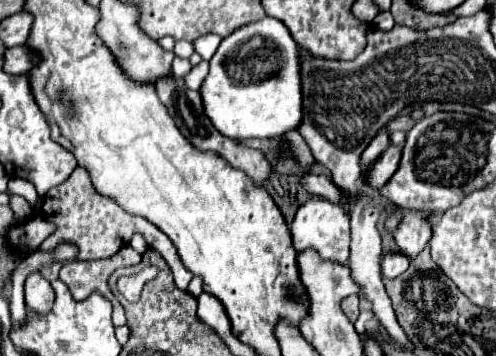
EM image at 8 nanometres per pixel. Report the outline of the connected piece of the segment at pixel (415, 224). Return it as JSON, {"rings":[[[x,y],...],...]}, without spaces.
{"rings":[[[408,212],[394,232],[398,250],[402,254],[408,254],[410,260],[416,258],[424,250],[424,246],[430,242],[432,230],[428,222],[424,220],[428,214],[430,212]]]}

